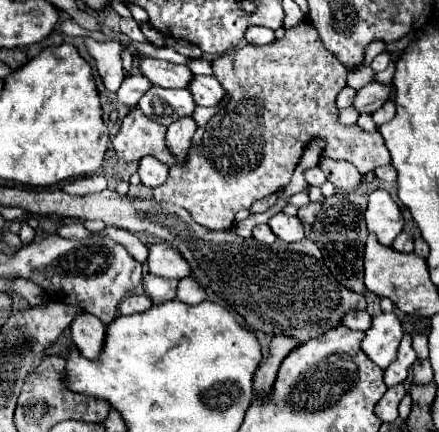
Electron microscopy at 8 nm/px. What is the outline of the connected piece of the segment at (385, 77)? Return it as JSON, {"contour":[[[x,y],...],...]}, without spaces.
{"contour":[[[394,55],[390,61],[388,68],[378,74],[375,74],[374,81],[380,83],[391,83],[394,72],[395,72],[395,63],[397,61],[398,55]]]}

